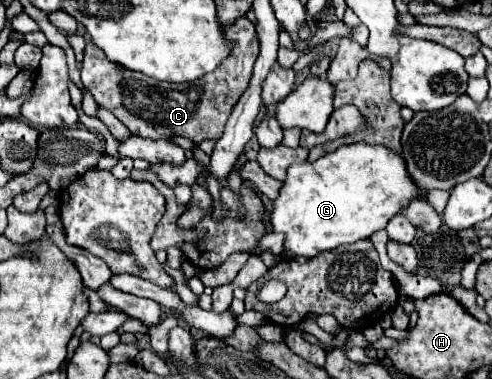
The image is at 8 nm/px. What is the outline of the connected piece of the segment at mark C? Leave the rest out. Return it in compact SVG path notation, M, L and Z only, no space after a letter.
M247 17L237 19L229 29L225 29L225 35L229 41L235 41L231 55L215 71L211 71L211 75L195 79L195 83L181 85L161 83L143 73L129 71L117 63L111 63L103 51L89 41L81 67L83 87L95 97L97 105L109 109L133 135L149 139L187 137L193 143L201 143L205 139L215 141L219 135L223 135L223 127L235 103L249 85L253 65L259 55L259 39L253 23Z

